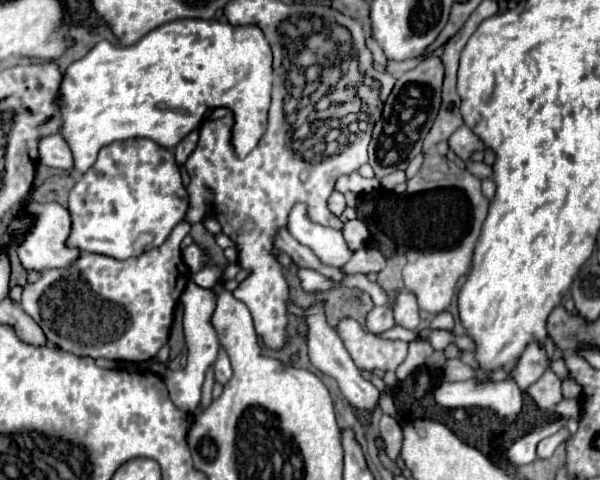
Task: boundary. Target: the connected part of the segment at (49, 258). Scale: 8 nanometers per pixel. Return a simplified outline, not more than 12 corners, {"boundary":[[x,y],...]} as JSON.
{"boundary":[[32,202],[32,234],[16,246],[26,270],[66,268],[68,248],[70,212]]}

